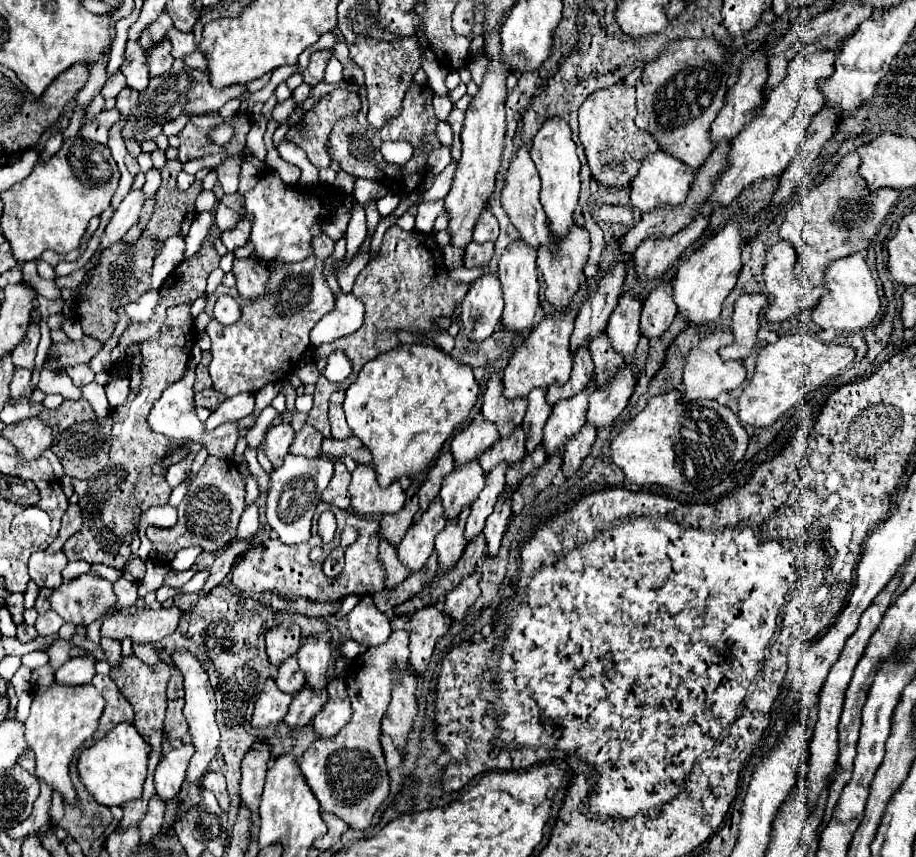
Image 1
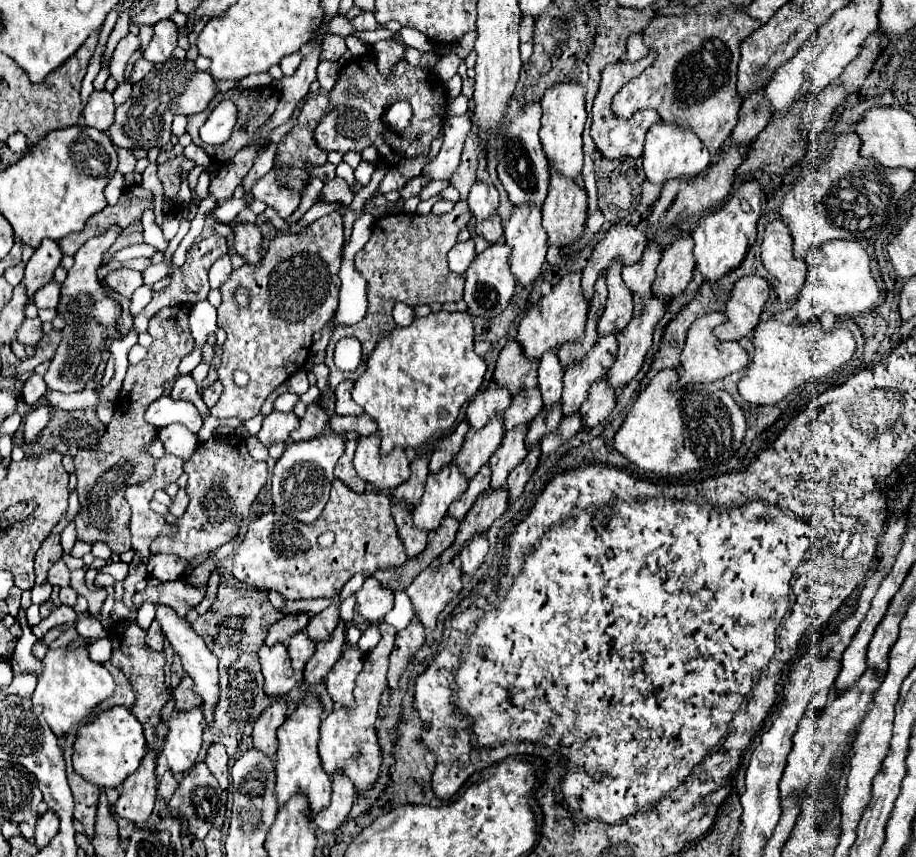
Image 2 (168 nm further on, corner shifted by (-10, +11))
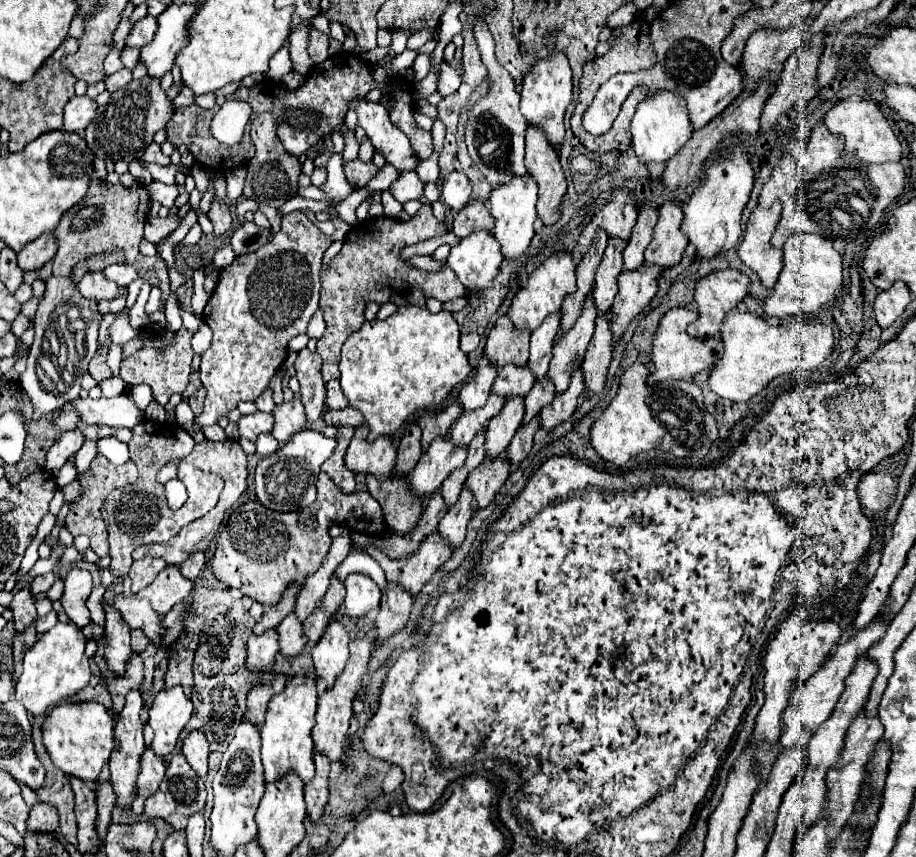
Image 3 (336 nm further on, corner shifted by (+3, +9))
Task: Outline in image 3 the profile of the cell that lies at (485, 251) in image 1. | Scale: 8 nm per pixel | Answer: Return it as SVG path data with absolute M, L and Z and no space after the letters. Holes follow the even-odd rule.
M472 199L468 201L468 207L460 209L456 215L454 215L454 221L452 221L452 233L456 233L460 239L470 235L472 231L476 229L486 229L486 231L492 231L494 223L492 223L492 215L490 211L486 209L486 201L482 199Z

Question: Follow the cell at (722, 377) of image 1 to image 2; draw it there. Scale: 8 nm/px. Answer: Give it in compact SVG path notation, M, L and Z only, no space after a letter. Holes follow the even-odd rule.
M707 313L703 317L699 317L687 331L687 341L681 353L681 367L685 371L685 375L678 381L679 387L693 385L696 383L713 383L717 379L723 379L731 373L743 371L749 365L749 357L747 351L739 345L739 343L723 343L713 335L713 329L717 325L725 323L725 315L723 313Z

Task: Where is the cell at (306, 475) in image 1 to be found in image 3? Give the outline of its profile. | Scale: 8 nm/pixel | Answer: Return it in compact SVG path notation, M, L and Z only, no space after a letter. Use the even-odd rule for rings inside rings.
M304 429L288 443L284 443L276 453L264 457L256 465L256 497L262 505L274 511L298 511L314 503L316 499L316 479L320 465L334 453L336 439L324 437L314 429Z

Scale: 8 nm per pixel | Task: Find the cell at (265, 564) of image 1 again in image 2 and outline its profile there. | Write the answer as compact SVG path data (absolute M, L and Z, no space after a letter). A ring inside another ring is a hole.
M335 479L331 499L313 525L303 525L279 509L249 523L233 557L231 573L253 589L277 591L285 599L317 599L337 595L355 573L369 577L377 569L393 569L393 565L403 565L405 561L405 547L391 517L391 499L373 491L353 493ZM323 531L335 533L335 543L329 549L317 545L317 537Z

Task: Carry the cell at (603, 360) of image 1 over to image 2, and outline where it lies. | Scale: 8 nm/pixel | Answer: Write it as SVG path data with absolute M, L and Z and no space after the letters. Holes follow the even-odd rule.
M613 263L607 273L607 305L605 305L605 313L599 321L599 335L617 335L619 331L623 331L627 327L627 321L633 317L633 305L631 305L631 293L625 289L623 281L621 281L621 265Z

